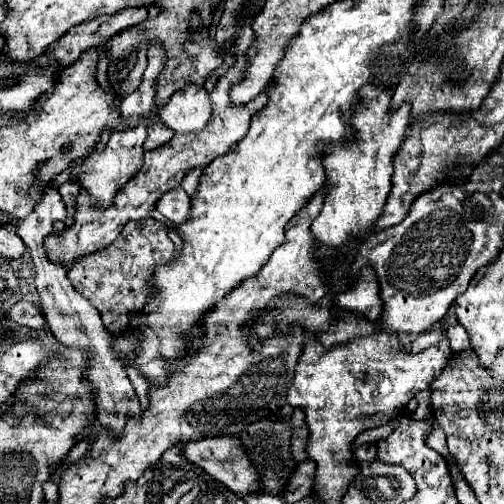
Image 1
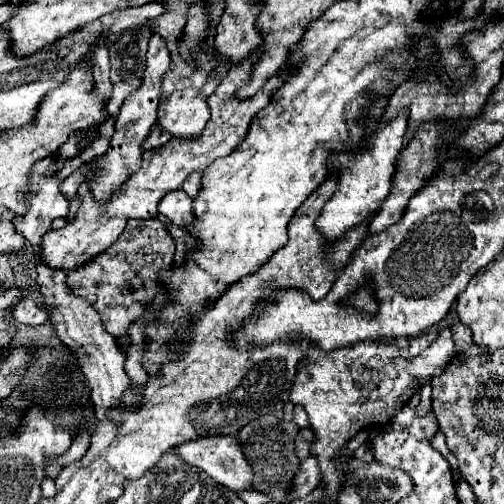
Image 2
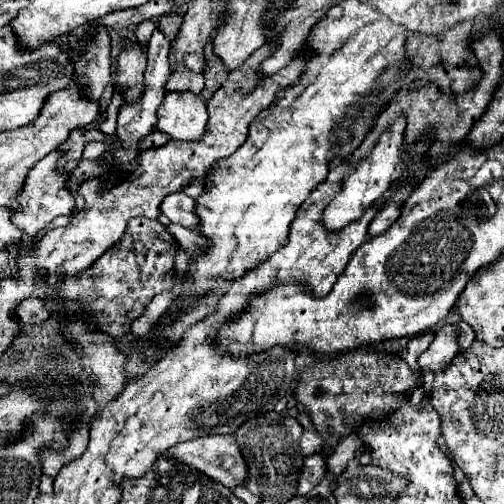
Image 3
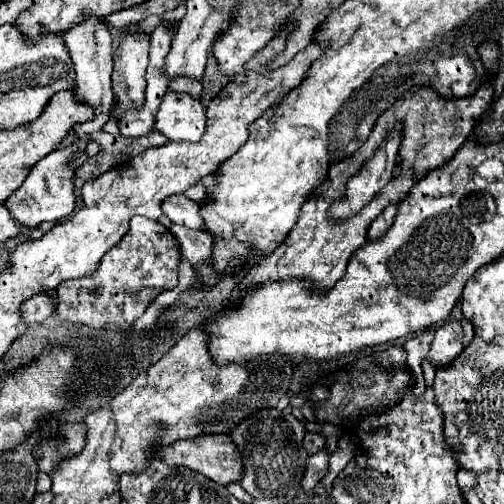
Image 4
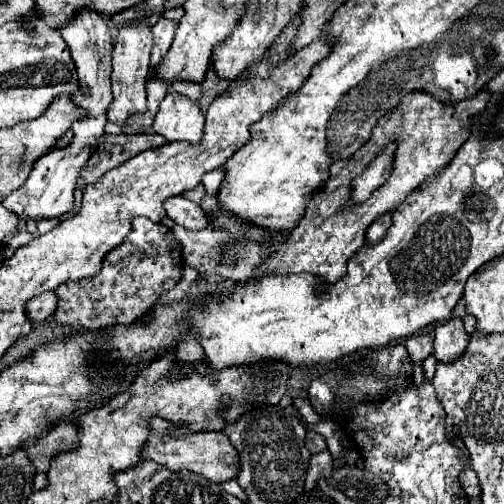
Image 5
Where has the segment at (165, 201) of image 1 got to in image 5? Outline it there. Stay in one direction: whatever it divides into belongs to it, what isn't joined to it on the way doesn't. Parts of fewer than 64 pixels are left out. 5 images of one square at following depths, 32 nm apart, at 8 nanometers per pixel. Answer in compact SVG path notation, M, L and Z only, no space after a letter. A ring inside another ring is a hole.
M184 196L168 198L164 202L164 210L170 220L174 220L176 224L180 224L188 230L204 230L204 226L208 226L202 208Z

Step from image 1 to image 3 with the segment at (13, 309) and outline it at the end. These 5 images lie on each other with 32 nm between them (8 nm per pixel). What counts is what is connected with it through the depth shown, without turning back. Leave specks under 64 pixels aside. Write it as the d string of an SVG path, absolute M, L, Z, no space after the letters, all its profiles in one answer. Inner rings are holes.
M28 298L22 300L22 304L18 304L18 308L14 310L14 316L22 322L22 324L42 324L44 320L48 320L48 308L46 302L38 300L38 298Z

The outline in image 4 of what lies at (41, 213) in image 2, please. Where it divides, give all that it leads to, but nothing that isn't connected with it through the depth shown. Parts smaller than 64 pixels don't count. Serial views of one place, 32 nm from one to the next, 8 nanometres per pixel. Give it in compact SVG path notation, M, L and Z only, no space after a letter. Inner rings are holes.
M76 146L60 148L44 156L28 174L20 190L16 190L16 196L8 200L6 208L10 210L12 218L26 230L40 228L42 222L54 222L56 218L68 216L74 210L74 170L86 160L86 154L82 154L78 160L72 160L70 156L76 152Z

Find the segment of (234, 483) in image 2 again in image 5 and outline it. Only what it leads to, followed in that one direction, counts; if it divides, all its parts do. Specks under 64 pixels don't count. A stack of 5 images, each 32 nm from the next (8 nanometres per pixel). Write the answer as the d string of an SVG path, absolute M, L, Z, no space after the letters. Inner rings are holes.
M152 432L152 440L148 440L148 448L144 448L144 456L148 456L150 460L172 468L172 470L192 470L208 480L214 480L216 484L228 482L228 480L236 480L238 472L240 472L240 458L236 448L230 444L228 436L224 432L200 432L196 436L182 436L176 440L160 440L160 436L156 436L156 432Z

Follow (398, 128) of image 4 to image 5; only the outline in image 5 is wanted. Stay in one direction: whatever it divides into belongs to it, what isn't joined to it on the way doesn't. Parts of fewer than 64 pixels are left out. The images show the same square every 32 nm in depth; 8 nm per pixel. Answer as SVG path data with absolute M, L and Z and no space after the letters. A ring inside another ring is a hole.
M396 142L388 144L386 150L382 150L372 160L372 164L368 164L368 168L360 176L356 176L352 180L352 186L350 186L350 190L352 190L350 202L352 204L358 206L358 204L366 202L376 188L380 188L382 184L386 184L384 180L388 180L388 176L390 176L392 162L394 162L394 150L396 150Z

